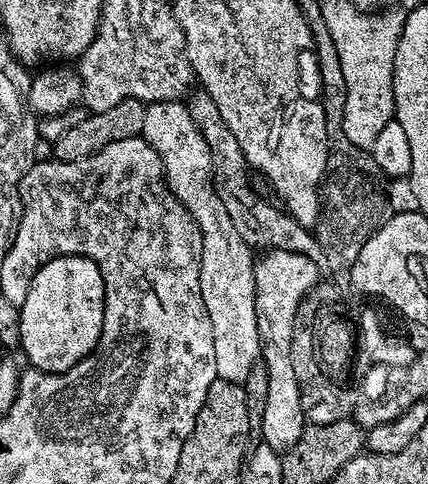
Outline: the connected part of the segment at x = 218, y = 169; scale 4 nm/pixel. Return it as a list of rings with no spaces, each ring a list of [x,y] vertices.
[[[197,90],[188,97],[187,110],[191,114],[191,122],[199,126],[204,140],[207,141],[207,150],[211,150],[213,189],[215,194],[219,194],[219,202],[223,202],[227,215],[231,217],[237,236],[243,238],[243,242],[248,244],[250,249],[294,252],[311,258],[319,266],[324,265],[323,250],[316,235],[310,229],[298,226],[292,216],[286,214],[280,207],[272,208],[263,197],[257,196],[256,190],[249,185],[250,166],[245,160],[239,142],[235,142],[235,134],[227,130],[227,122],[223,122],[215,102],[211,102],[205,91]]]

